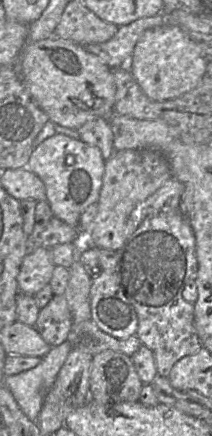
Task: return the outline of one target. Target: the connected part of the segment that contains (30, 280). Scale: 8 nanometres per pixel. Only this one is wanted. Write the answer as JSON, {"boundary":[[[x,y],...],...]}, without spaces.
{"boundary":[[[38,247],[27,253],[17,276],[19,292],[34,295],[49,284],[55,265],[51,261],[49,249]]]}

